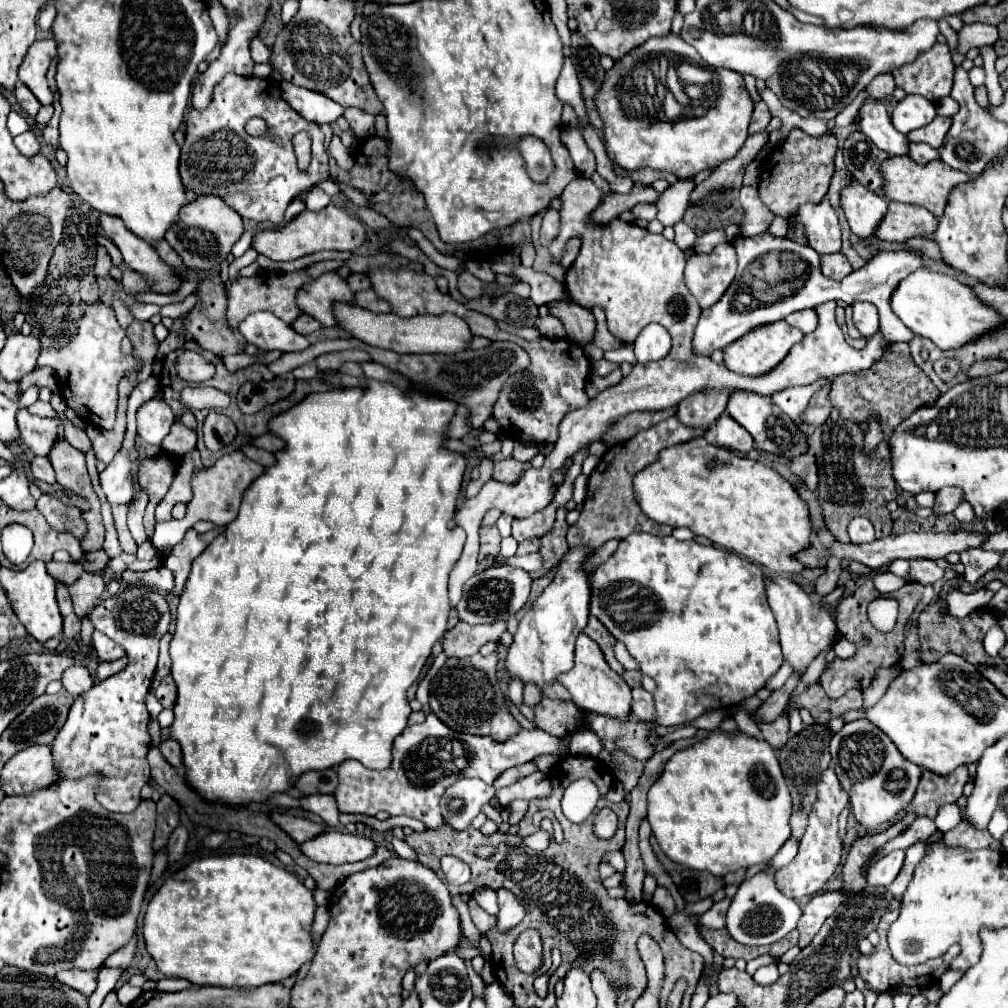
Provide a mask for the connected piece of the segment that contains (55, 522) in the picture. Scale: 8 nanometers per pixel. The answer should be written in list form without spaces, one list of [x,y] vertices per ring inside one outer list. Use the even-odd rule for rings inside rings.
[[[41,495],[37,501],[37,509],[41,511],[41,515],[47,519],[47,523],[57,529],[57,531],[67,531],[73,533],[79,541],[85,537],[87,533],[87,523],[81,517],[83,513],[77,507],[71,507],[67,503],[63,503],[59,497],[55,495]]]

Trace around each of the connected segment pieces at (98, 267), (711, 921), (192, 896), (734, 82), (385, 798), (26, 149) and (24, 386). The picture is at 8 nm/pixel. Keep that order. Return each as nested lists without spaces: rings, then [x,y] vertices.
[[[99,245],[99,247],[97,247],[97,263],[95,263],[95,275],[97,275],[97,277],[105,277],[105,275],[109,275],[111,267],[113,267],[113,261],[111,261],[111,257],[109,257],[107,249],[105,249],[103,245]]]
[[[729,899],[713,903],[713,907],[699,917],[699,925],[705,929],[721,929],[725,927],[725,913],[729,907]]]
[[[209,855],[167,877],[147,905],[143,939],[157,969],[167,977],[181,977],[197,985],[259,987],[297,973],[311,957],[311,921],[315,915],[313,891],[293,873],[257,855]]]
[[[669,33],[663,37],[653,37],[653,39],[645,41],[643,45],[635,47],[633,51],[629,51],[623,59],[615,61],[615,65],[605,73],[605,81],[595,97],[595,107],[603,121],[603,143],[605,143],[609,159],[615,161],[619,167],[623,167],[627,171],[651,167],[651,169],[659,169],[659,171],[669,171],[669,173],[677,175],[679,179],[687,179],[687,177],[695,177],[703,169],[713,169],[713,167],[721,165],[723,161],[731,159],[745,143],[747,127],[749,127],[751,113],[753,113],[753,101],[745,89],[743,75],[737,71],[721,69],[719,95],[717,95],[715,103],[707,107],[707,111],[705,111],[705,105],[699,105],[697,107],[699,111],[695,109],[695,113],[693,111],[683,113],[675,119],[669,119],[665,115],[663,103],[657,101],[657,97],[655,97],[657,79],[655,79],[655,71],[653,71],[653,63],[659,63],[657,59],[665,53],[677,53],[677,55],[681,53],[679,57],[687,57],[687,51],[693,51],[693,49],[679,35]]]
[[[429,713],[427,719],[421,725],[411,725],[405,727],[405,731],[395,739],[393,743],[393,763],[385,771],[371,771],[363,767],[359,761],[343,761],[337,769],[337,789],[335,789],[335,799],[339,805],[339,811],[343,813],[361,813],[361,815],[377,815],[379,811],[387,811],[389,815],[407,815],[413,817],[421,823],[425,823],[429,829],[439,829],[443,827],[443,817],[439,813],[439,799],[445,793],[447,787],[451,787],[455,781],[465,779],[465,777],[477,777],[485,781],[487,785],[493,785],[493,781],[509,767],[523,765],[527,761],[533,761],[541,755],[557,755],[557,757],[567,757],[569,747],[563,745],[561,737],[553,737],[543,729],[521,729],[515,737],[509,741],[497,743],[491,737],[479,737],[479,735],[467,735],[467,733],[457,733],[449,729],[435,713]]]
[[[25,131],[25,133],[17,135],[13,141],[15,141],[15,147],[23,155],[35,155],[35,153],[39,153],[39,141],[37,141],[37,137],[35,137],[33,131]]]
[[[37,366],[19,381],[19,395],[23,395],[31,386],[47,387],[51,392],[58,391],[59,383],[56,382],[55,371],[48,366]]]

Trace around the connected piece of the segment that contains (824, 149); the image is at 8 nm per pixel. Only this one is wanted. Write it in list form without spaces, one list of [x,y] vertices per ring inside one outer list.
[[[791,129],[789,137],[783,141],[783,145],[771,153],[761,169],[761,181],[759,181],[759,195],[767,209],[771,209],[775,215],[781,215],[789,219],[797,213],[797,209],[805,203],[819,203],[827,189],[833,175],[833,157],[837,151],[837,139],[833,133],[811,137],[801,129]]]

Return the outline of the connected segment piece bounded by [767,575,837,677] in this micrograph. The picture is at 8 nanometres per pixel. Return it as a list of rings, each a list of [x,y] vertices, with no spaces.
[[[781,575],[767,577],[767,599],[775,613],[777,625],[779,625],[783,657],[793,667],[793,675],[801,677],[807,671],[809,663],[819,653],[823,653],[829,645],[835,643],[837,627],[835,627],[835,623],[829,615],[829,609],[825,605],[811,601],[809,595],[797,583],[793,583]]]

